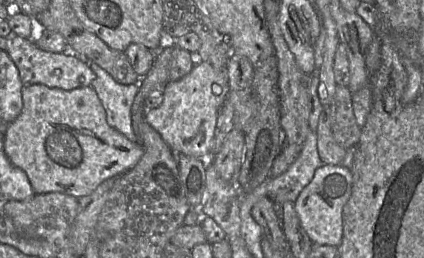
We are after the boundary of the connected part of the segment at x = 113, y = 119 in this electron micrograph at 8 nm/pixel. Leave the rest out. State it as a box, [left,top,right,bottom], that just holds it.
[87,62,139,142]

